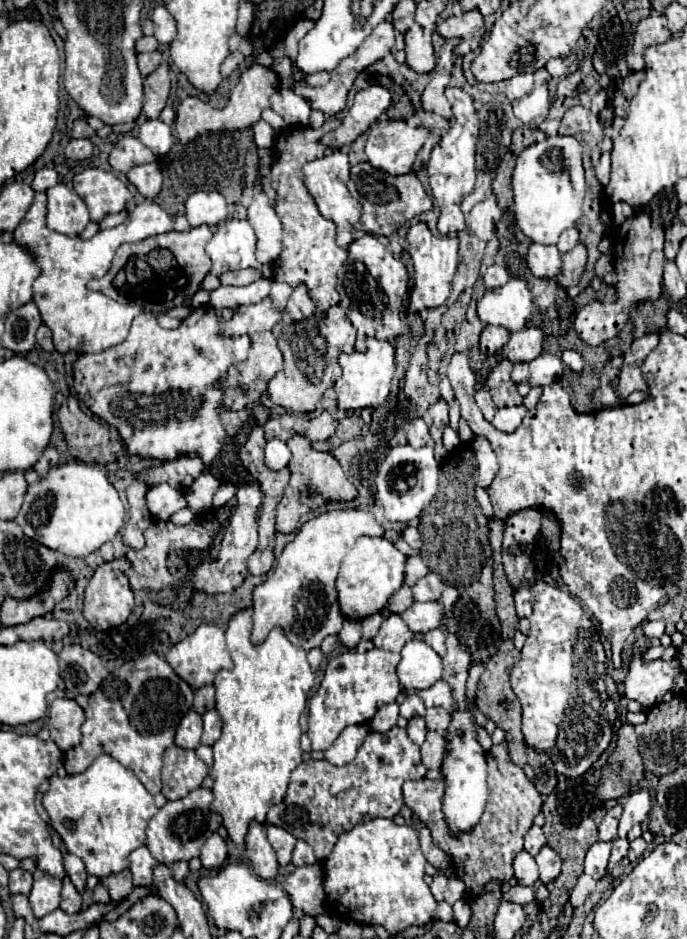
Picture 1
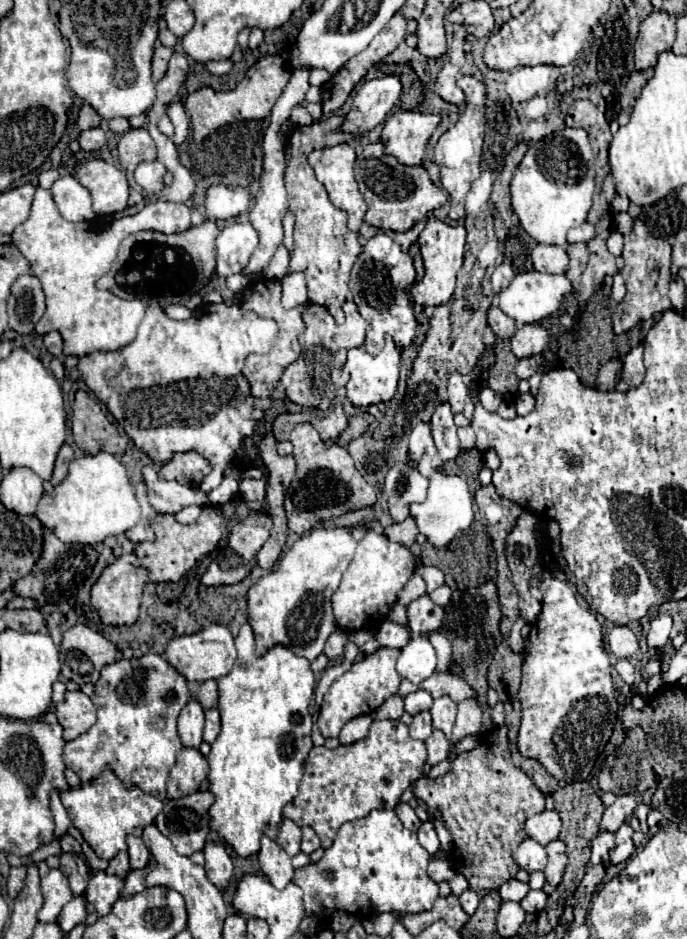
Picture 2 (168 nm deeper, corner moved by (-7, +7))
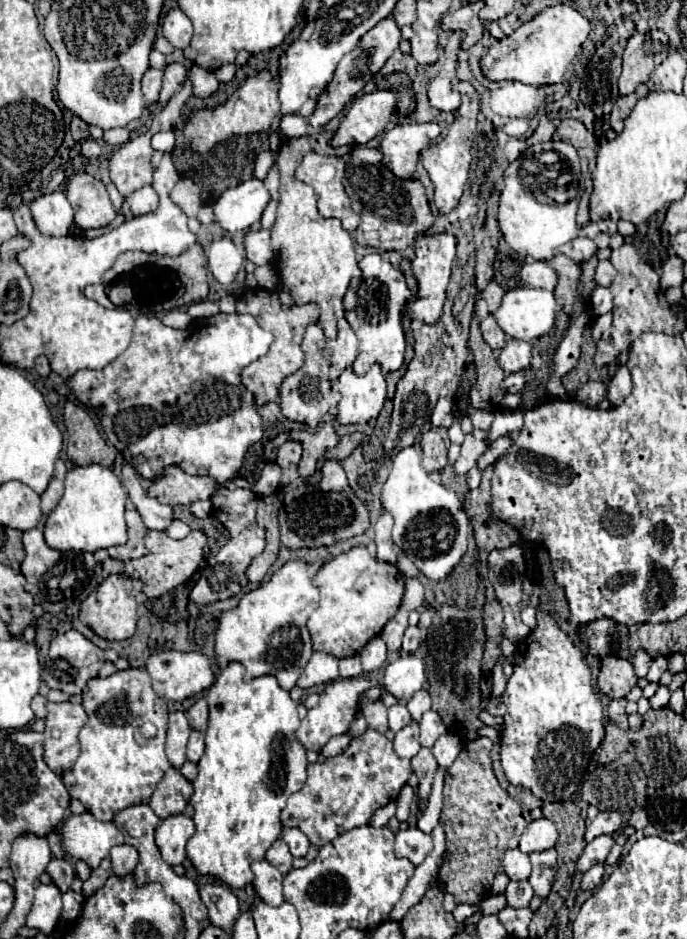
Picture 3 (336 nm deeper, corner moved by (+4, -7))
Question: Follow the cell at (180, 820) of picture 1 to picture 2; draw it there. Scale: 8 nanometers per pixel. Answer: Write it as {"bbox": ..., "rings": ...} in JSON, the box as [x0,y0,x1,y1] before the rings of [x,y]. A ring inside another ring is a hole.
{"bbox":[156,792,214,856],"rings":[[[194,792],[178,800],[168,800],[164,810],[156,816],[156,828],[170,838],[176,852],[182,856],[190,856],[204,848],[204,842],[210,834],[210,806],[214,802],[214,794]]]}

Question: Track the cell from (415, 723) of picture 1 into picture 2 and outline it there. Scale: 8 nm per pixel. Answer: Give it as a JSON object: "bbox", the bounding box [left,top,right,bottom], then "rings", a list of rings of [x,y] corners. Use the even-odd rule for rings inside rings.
{"bbox":[410,712,432,740],"rings":[[[420,712],[414,716],[410,724],[410,736],[416,740],[426,740],[432,734],[432,718],[430,712]]]}

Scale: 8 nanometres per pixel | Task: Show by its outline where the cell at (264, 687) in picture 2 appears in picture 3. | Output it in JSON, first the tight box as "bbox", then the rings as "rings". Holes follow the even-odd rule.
{"bbox":[187,662,305,888],"rings":[[[231,662],[223,668],[215,684],[207,690],[209,700],[209,728],[205,732],[205,754],[199,760],[199,774],[193,780],[193,822],[195,834],[187,842],[187,858],[201,876],[213,876],[229,888],[245,888],[253,882],[251,862],[263,860],[267,848],[281,836],[279,814],[287,804],[287,798],[301,790],[305,784],[305,748],[295,740],[299,726],[297,704],[289,698],[287,690],[281,690],[273,676],[261,676],[253,680],[241,680],[245,674],[239,662]]]}

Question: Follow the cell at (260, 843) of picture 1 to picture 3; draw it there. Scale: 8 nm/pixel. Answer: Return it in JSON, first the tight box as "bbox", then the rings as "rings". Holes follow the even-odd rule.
{"bbox":[251,860,285,906],"rings":[[[267,860],[253,862],[251,868],[255,874],[253,886],[255,886],[255,892],[259,894],[259,898],[263,898],[269,906],[281,906],[285,902],[283,894],[281,894],[283,874],[273,864],[269,864]]]}

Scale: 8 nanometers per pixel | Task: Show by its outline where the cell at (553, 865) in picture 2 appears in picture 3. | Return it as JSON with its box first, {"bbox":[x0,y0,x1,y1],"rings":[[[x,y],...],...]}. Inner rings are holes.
{"bbox":[529,848,557,898],"rings":[[[549,848],[549,850],[543,850],[543,852],[531,852],[529,858],[531,858],[531,864],[533,864],[529,884],[533,886],[535,896],[545,898],[551,892],[551,884],[553,884],[553,878],[555,878],[557,852],[555,852],[555,848]]]}

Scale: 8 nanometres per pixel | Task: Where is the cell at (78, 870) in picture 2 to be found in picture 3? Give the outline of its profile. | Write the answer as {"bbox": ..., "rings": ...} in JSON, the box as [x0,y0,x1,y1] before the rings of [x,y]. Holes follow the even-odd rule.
{"bbox":[47,858,75,892],"rings":[[[53,858],[47,866],[47,874],[53,878],[55,886],[61,892],[67,892],[71,888],[73,878],[75,878],[75,866],[65,858]]]}

